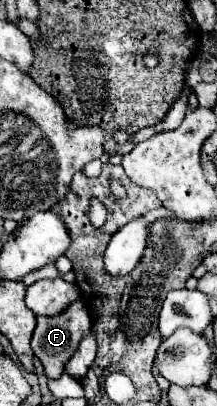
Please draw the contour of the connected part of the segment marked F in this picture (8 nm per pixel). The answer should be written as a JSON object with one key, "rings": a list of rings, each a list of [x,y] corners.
{"rings":[[[82,301],[72,303],[58,317],[38,317],[38,325],[32,335],[32,349],[34,349],[34,355],[42,361],[44,375],[48,379],[60,379],[60,375],[64,373],[64,365],[70,361],[70,357],[76,353],[80,341],[88,333],[90,333],[90,317],[88,317],[88,309]]]}

